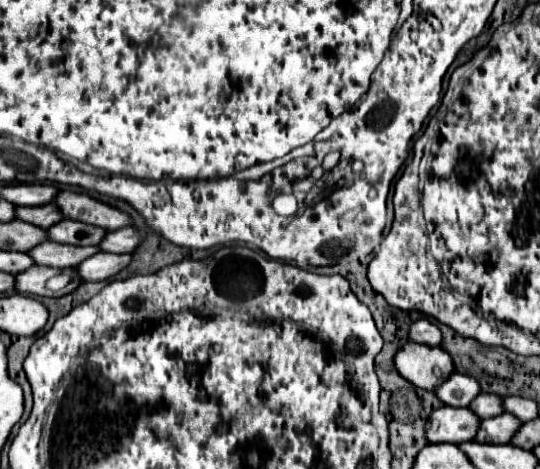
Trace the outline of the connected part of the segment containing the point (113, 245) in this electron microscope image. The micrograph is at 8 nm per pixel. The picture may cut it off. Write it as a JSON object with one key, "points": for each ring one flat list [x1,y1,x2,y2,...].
{"points":[[126,227,126,229,110,231,100,243,100,247,110,253,134,253,140,243,142,243,142,237,138,235,138,231,132,227]]}

